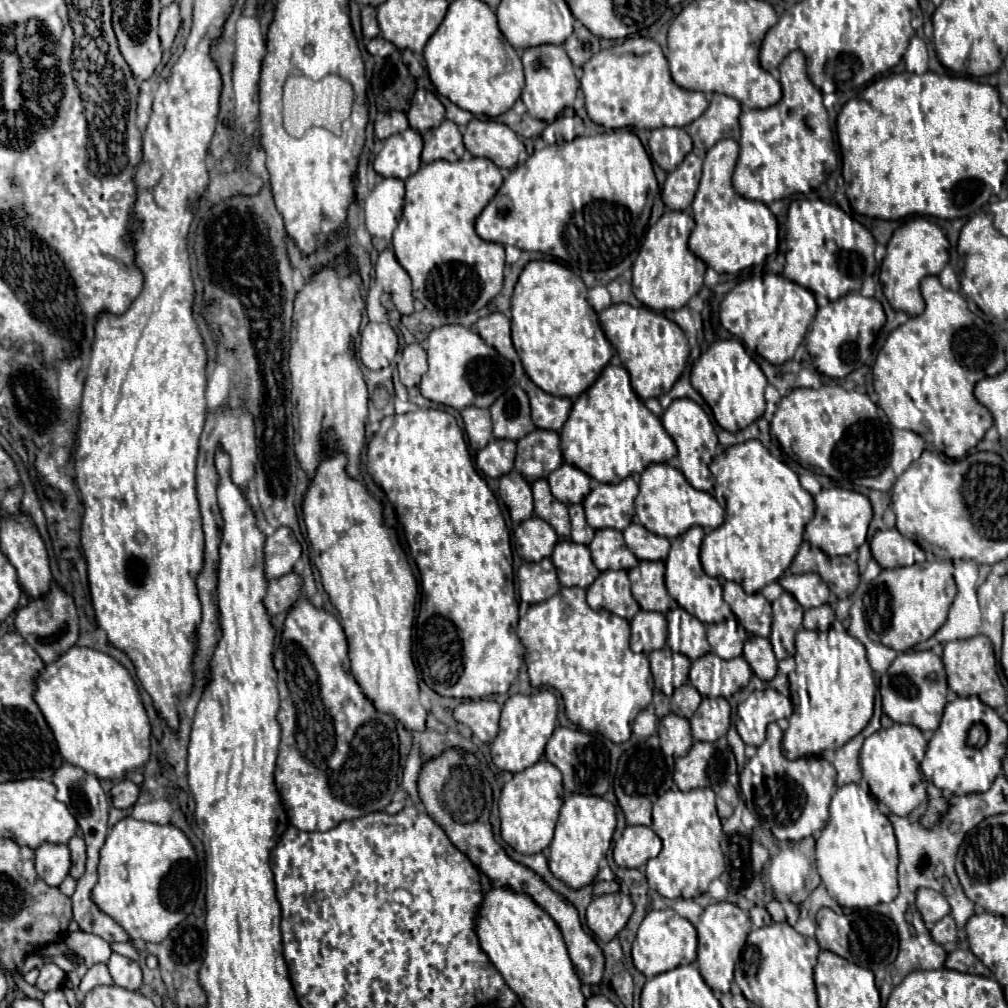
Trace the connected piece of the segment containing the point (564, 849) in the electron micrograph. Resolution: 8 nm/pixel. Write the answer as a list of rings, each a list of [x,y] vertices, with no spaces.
[[[586,794],[568,796],[560,810],[554,840],[550,844],[548,862],[554,876],[570,884],[572,888],[582,888],[590,884],[598,874],[600,860],[610,848],[614,828],[616,828],[616,812],[612,802],[604,800],[602,796],[586,796]]]

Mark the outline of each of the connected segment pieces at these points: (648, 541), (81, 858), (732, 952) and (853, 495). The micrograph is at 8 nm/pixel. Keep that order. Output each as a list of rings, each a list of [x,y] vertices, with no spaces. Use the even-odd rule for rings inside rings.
[[[630,524],[624,530],[624,540],[638,560],[664,560],[670,550],[668,538],[648,532],[642,524]]]
[[[80,836],[70,838],[68,842],[70,854],[72,854],[72,868],[70,868],[70,876],[74,876],[76,880],[84,874],[84,862],[86,862],[86,844]]]
[[[718,902],[704,908],[700,922],[696,926],[698,932],[698,970],[706,984],[714,992],[730,992],[734,964],[741,958],[742,948],[746,942],[746,936],[752,928],[752,920],[748,912],[738,908],[732,902]]]
[[[826,488],[814,496],[816,514],[806,524],[804,541],[818,546],[828,556],[844,556],[852,550],[858,550],[866,542],[868,524],[872,520],[870,500],[854,490],[844,488]]]

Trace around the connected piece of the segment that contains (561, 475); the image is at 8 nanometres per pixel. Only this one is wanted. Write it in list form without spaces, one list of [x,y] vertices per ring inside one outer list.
[[[562,464],[554,472],[548,474],[548,484],[556,500],[564,504],[576,504],[586,498],[586,492],[590,492],[590,476],[582,470]]]

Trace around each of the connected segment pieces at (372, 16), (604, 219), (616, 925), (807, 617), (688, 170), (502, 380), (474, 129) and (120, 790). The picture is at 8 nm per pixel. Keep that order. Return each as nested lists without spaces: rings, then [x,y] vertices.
[[[364,6],[362,8],[362,32],[364,32],[366,38],[374,38],[374,36],[380,34],[374,6]]]
[[[590,119],[589,126],[582,121],[584,132],[572,141],[565,141],[561,136],[562,141],[558,142],[554,122],[548,125],[554,128],[554,142],[536,142],[534,154],[524,162],[524,166],[516,166],[510,172],[496,198],[492,198],[478,216],[476,232],[482,240],[550,254],[576,272],[608,270],[620,264],[630,248],[638,246],[644,228],[648,226],[654,196],[658,194],[650,155],[638,136],[627,128],[610,130]]]
[[[624,892],[596,896],[586,910],[588,928],[602,940],[612,940],[634,912],[634,902]]]
[[[828,604],[804,612],[804,628],[808,630],[826,632],[831,628],[833,621],[834,612]]]
[[[690,152],[682,164],[668,174],[662,186],[662,200],[670,210],[688,210],[692,204],[702,172],[702,160],[702,156]]]
[[[460,324],[434,328],[426,340],[428,370],[422,376],[420,392],[424,398],[456,410],[466,406],[490,408],[490,404],[510,386],[514,366],[498,356],[478,334]]]
[[[474,118],[468,122],[464,144],[472,156],[490,158],[498,168],[514,168],[518,164],[518,154],[524,148],[514,130],[490,118]]]
[[[120,780],[112,786],[110,796],[112,796],[112,804],[116,808],[130,808],[138,798],[138,786],[130,780]]]

